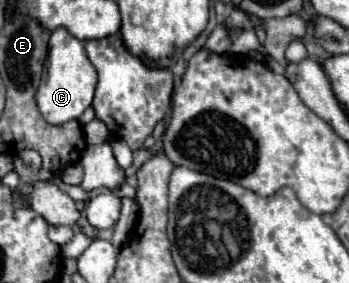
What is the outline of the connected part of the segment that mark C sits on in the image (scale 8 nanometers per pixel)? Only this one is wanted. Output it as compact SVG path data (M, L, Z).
M56 28L50 34L41 80L36 102L40 114L50 124L64 124L68 120L76 120L92 104L96 88L96 70L84 54L84 44L78 38L74 38L66 28Z

